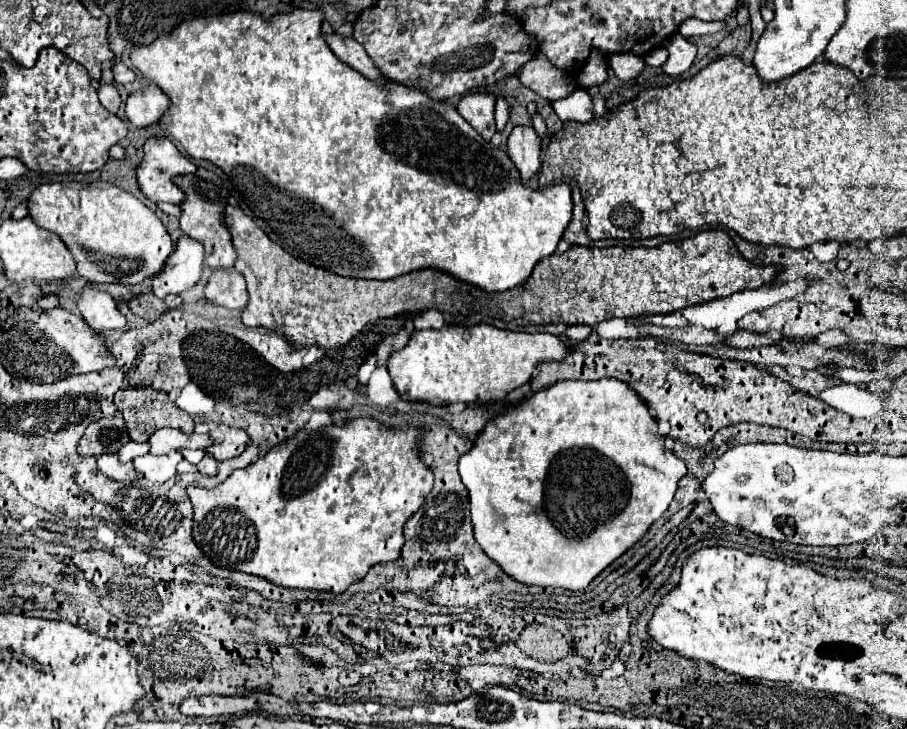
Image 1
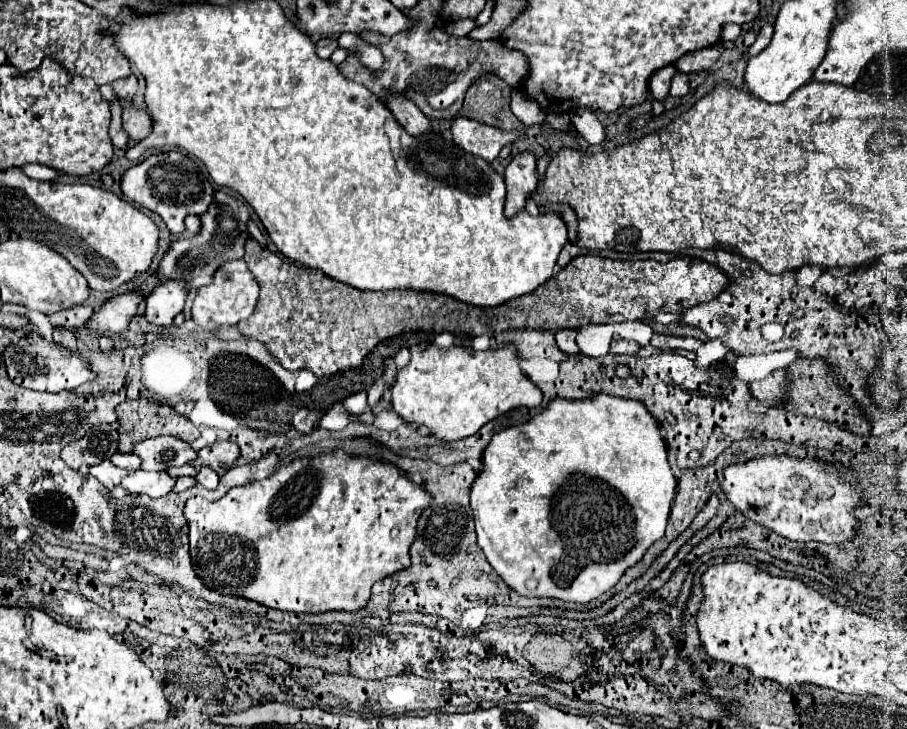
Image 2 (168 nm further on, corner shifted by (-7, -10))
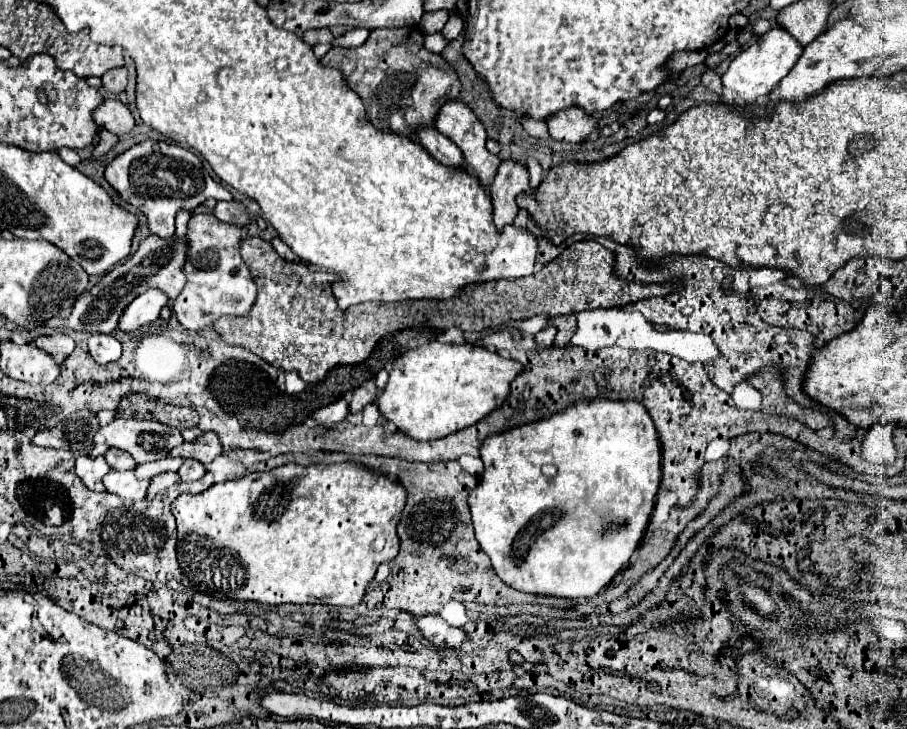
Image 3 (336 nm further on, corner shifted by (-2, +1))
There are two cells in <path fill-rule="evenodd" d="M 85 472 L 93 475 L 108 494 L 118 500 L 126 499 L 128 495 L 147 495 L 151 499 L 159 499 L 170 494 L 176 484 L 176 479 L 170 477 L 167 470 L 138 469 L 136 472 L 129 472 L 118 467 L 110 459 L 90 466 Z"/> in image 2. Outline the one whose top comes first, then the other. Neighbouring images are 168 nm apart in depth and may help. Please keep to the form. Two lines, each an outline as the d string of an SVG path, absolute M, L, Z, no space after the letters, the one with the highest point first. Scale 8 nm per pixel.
M105 459L104 461L92 465L85 470L87 474L93 475L102 486L105 487L108 494L112 498L123 500L128 496L125 490L122 490L120 482L122 478L129 474L126 469L121 469L112 460Z
M138 469L136 472L129 472L120 486L127 495L147 495L151 499L159 499L172 492L172 487L176 484L176 479L170 477L167 470L164 471L144 471Z

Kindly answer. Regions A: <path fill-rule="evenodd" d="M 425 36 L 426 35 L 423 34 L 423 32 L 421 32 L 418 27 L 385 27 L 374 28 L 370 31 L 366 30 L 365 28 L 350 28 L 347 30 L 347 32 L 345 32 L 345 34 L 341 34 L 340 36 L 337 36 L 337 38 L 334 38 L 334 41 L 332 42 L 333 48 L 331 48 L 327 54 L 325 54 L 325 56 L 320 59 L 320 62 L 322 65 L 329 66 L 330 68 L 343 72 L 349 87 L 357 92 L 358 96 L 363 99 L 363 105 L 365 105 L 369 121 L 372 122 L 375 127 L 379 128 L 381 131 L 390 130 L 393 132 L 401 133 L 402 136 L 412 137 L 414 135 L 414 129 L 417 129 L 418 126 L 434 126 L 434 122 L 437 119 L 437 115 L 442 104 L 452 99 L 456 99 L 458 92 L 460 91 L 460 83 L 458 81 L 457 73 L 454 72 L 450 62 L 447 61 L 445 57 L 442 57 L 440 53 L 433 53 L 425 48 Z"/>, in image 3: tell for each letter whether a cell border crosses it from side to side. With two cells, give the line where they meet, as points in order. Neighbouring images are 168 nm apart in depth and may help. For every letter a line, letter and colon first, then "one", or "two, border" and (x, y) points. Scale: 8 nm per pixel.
A: two, border (370, 31), (366, 40), (357, 47), (333, 46)

